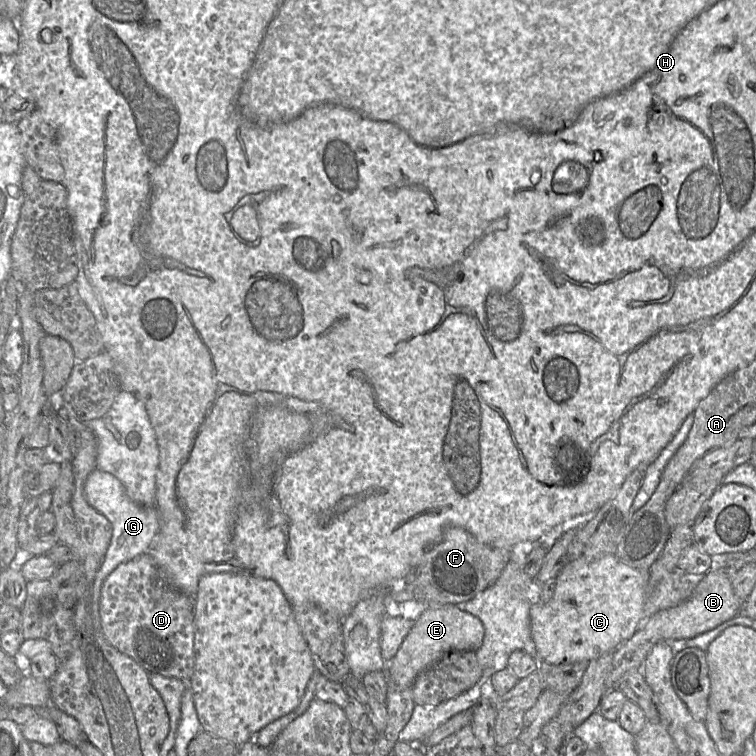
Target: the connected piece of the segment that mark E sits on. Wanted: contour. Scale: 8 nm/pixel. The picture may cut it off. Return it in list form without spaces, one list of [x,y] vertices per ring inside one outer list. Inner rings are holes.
[[[431,605],[415,621],[395,656],[387,661],[388,682],[400,689],[412,688],[416,677],[451,651],[477,651],[483,643],[484,625],[480,619],[456,605]]]

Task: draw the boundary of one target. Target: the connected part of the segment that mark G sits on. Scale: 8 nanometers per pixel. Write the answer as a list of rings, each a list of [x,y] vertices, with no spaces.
[[[93,470],[87,477],[84,485],[86,501],[101,514],[103,513],[112,525],[110,545],[103,557],[92,587],[91,614],[93,627],[102,631],[99,601],[104,580],[121,564],[147,553],[151,543],[160,528],[160,519],[155,506],[141,506],[133,502],[127,495],[122,483],[113,475]]]

